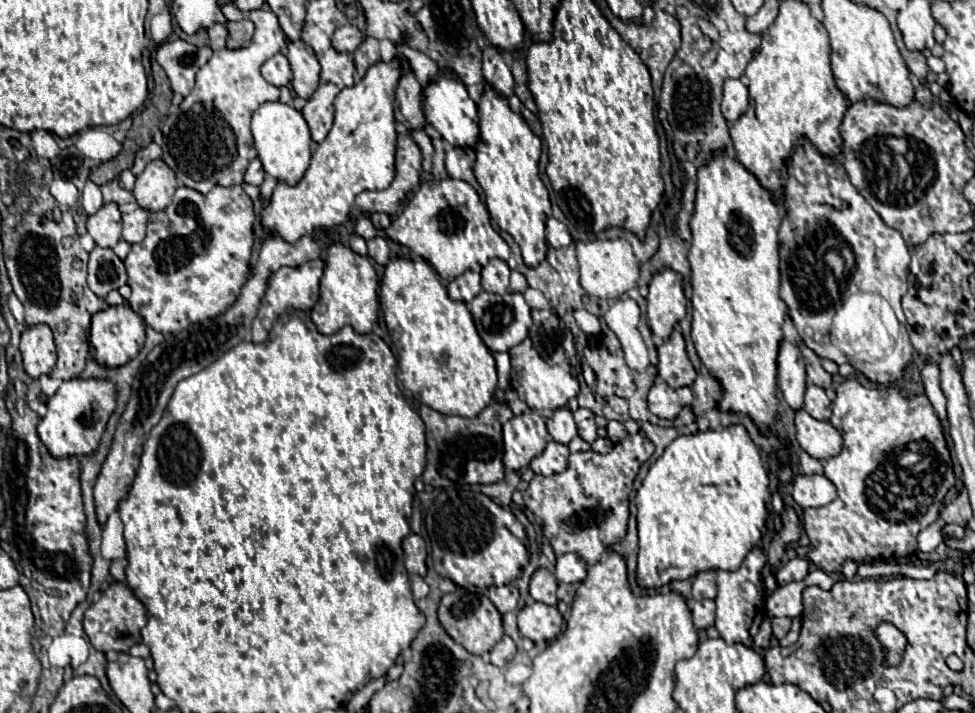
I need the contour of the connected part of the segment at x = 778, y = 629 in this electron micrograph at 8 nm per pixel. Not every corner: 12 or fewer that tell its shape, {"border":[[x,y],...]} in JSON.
{"border":[[772,618],[772,634],[780,640],[790,630],[790,618]]}

